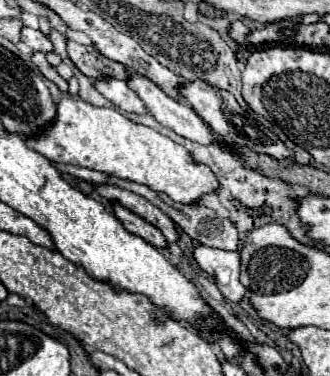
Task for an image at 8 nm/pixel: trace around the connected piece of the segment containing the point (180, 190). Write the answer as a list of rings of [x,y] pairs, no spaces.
[[[65,96],[57,104],[57,120],[53,128],[49,128],[45,136],[27,140],[27,144],[51,162],[85,166],[139,182],[155,192],[165,192],[171,200],[181,204],[197,204],[201,196],[219,188],[219,180],[213,170],[195,162],[193,154],[185,146],[175,144],[171,138],[155,132],[153,128],[135,124],[115,108],[93,106],[81,98]]]

